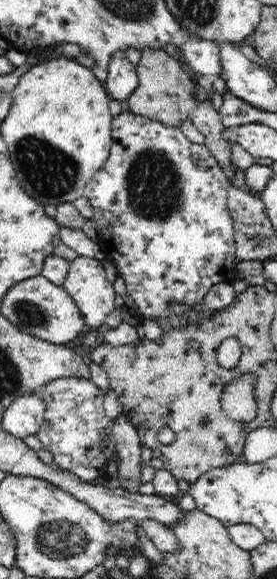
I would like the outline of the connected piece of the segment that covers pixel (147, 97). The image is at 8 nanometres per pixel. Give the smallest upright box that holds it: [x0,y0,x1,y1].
[127,50,250,192]

